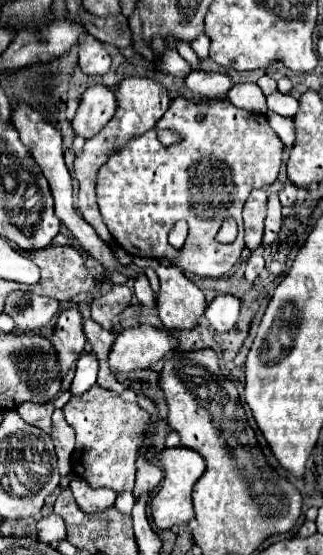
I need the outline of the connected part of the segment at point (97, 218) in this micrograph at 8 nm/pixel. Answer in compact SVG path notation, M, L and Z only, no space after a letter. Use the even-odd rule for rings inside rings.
M132 76L126 78L118 84L116 88L116 96L118 96L118 110L114 114L114 118L90 140L86 140L82 152L78 152L76 160L74 160L74 174L78 180L78 198L76 198L76 208L80 208L82 218L96 230L96 234L110 244L112 242L112 234L108 232L106 224L102 222L102 216L98 212L98 204L96 204L96 172L100 170L100 166L104 164L104 160L108 160L108 154L112 154L114 148L124 146L130 138L136 138L144 132L148 132L150 128L154 128L154 124L164 116L164 112L170 106L170 96L166 92L166 88L150 78L142 78L142 76Z

